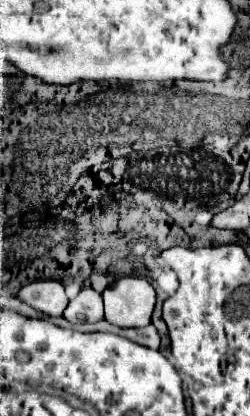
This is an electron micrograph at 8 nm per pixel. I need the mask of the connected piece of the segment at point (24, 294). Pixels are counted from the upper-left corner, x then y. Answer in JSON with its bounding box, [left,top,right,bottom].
[16,279,68,317]

